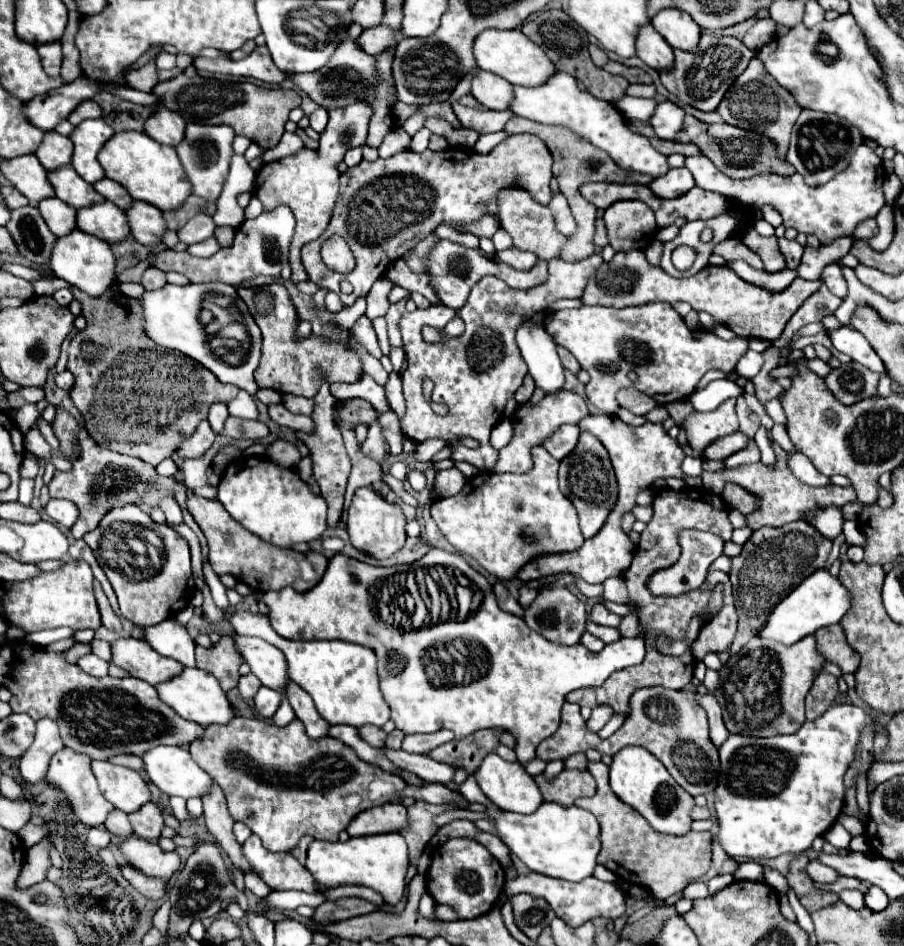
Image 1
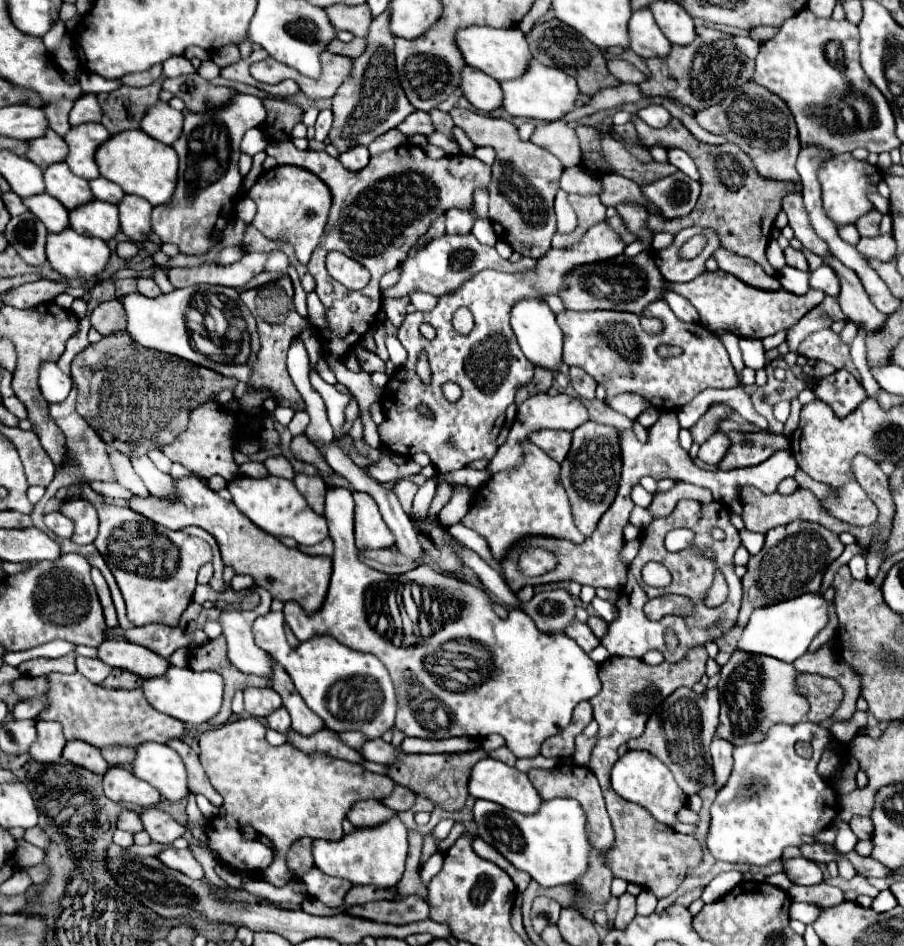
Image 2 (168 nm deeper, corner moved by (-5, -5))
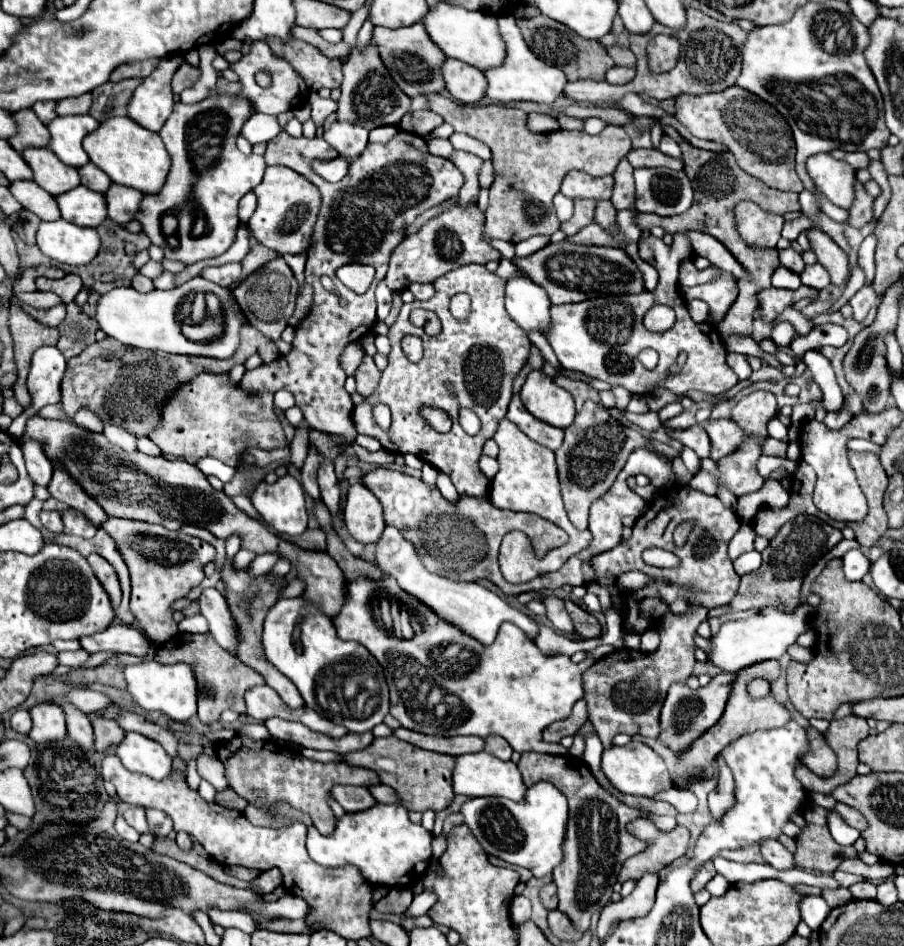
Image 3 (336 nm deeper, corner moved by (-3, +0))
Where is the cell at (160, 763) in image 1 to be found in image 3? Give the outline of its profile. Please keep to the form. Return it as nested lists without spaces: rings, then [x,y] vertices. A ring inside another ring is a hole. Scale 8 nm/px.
[[[127,732],[125,738],[117,744],[115,754],[127,770],[147,774],[155,780],[169,776],[173,770],[173,760],[163,750],[163,746],[137,732]]]

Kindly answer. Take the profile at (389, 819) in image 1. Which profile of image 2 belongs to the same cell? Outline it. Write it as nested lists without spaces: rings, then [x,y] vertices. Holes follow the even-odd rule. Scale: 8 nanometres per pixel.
[[[359,801],[347,815],[347,819],[353,823],[353,827],[377,827],[381,823],[387,823],[397,813],[391,811],[381,801]]]

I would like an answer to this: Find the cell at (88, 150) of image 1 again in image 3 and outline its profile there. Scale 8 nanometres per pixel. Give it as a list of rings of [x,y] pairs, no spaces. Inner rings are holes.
[[[69,114],[69,116],[57,116],[47,124],[47,130],[51,134],[49,148],[57,154],[57,158],[69,166],[83,166],[89,162],[81,140],[99,128],[99,122],[91,118],[89,114]]]

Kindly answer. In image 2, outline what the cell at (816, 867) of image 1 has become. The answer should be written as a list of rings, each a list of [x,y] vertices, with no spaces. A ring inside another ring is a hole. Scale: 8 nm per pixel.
[[[797,857],[797,859],[783,859],[783,871],[787,873],[787,877],[797,883],[797,885],[815,885],[815,883],[823,883],[823,871],[817,863],[805,859],[805,857]]]

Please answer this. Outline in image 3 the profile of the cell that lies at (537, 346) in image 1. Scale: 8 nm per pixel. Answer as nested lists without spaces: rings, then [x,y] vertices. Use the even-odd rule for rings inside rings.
[[[519,266],[515,278],[507,280],[505,286],[505,308],[509,316],[525,330],[547,332],[549,328],[549,296],[541,286],[537,286]]]

